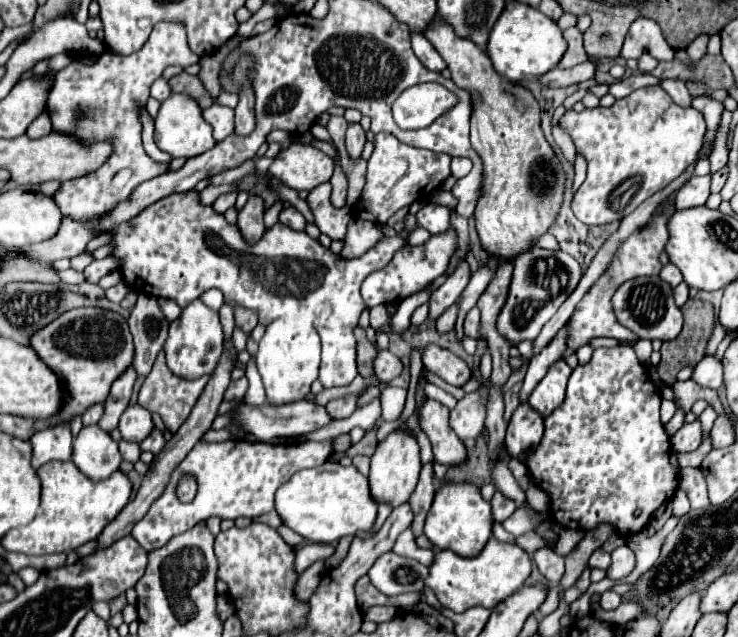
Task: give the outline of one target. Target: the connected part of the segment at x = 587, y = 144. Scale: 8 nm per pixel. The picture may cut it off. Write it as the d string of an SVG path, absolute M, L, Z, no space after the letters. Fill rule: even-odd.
M660 86L640 88L630 96L616 100L610 108L598 106L592 110L586 108L584 112L568 110L560 118L560 124L572 136L576 150L582 152L588 162L588 176L584 184L576 190L572 202L572 212L584 224L608 224L614 220L622 220L626 214L636 210L646 198L666 188L696 158L706 132L702 114L694 108L678 106Z

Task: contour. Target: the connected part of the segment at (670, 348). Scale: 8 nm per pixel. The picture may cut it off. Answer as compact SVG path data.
M688 300L682 306L684 328L682 332L662 344L662 362L658 364L660 380L666 386L676 382L676 374L690 364L698 364L704 356L708 336L714 326L714 306L702 300Z

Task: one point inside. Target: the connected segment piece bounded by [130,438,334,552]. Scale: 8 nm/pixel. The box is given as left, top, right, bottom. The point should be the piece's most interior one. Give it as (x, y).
(235, 478)

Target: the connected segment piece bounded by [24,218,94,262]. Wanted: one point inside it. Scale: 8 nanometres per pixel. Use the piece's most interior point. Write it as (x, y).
(72, 238)

